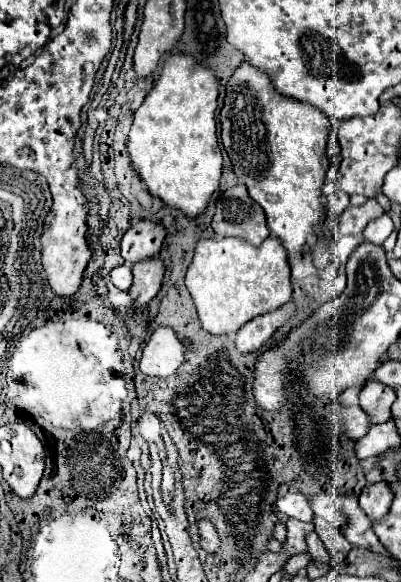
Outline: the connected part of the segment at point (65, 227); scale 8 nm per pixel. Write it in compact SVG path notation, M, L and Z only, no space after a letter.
M54 193L52 195L52 209L48 211L44 225L42 225L42 235L40 235L40 245L42 245L42 267L44 275L50 285L80 285L82 283L82 273L92 257L92 251L86 243L86 199L84 193Z

